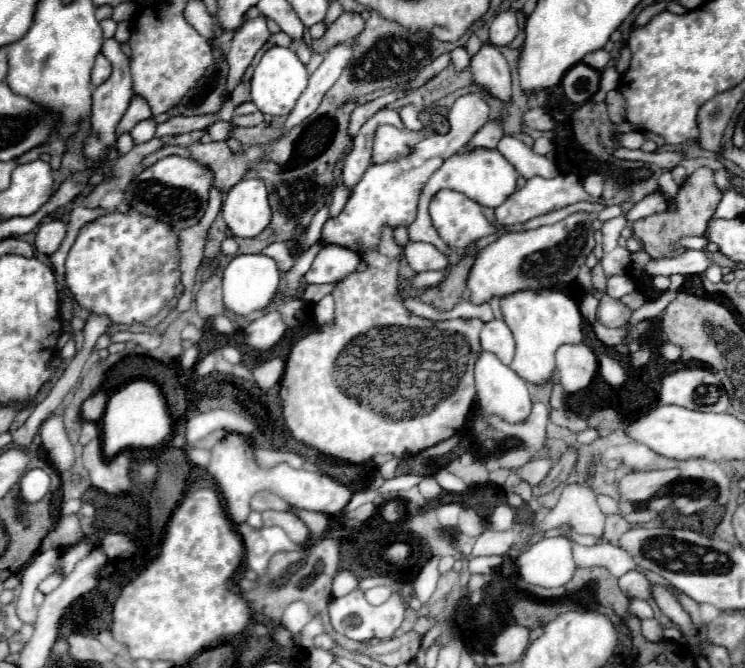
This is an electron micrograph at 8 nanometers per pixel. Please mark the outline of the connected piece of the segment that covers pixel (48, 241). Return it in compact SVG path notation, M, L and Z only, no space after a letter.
M58 218L46 220L46 222L42 222L38 226L38 232L36 232L36 250L40 254L50 256L50 254L54 254L60 248L64 236L66 236L66 224L62 220L58 220Z

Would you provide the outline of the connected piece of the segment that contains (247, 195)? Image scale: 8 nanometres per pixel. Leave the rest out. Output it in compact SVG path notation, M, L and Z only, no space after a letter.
M256 178L240 180L224 198L222 216L234 236L258 236L268 226L272 216L264 182Z

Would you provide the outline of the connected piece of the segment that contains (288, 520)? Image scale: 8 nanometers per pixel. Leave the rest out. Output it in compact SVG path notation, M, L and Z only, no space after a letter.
M264 512L264 526L280 526L290 540L298 544L306 544L310 538L310 532L306 524L294 514L294 512Z

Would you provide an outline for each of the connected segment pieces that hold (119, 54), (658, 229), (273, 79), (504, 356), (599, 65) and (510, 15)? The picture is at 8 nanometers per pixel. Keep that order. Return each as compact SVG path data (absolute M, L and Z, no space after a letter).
M114 38L104 40L102 44L102 54L112 62L112 76L94 88L92 92L92 130L90 136L84 144L84 156L94 160L94 162L102 162L106 158L106 150L114 148L116 144L116 124L120 122L120 116L124 116L126 108L128 108L128 100L134 96L132 90L132 76L130 76L130 60L128 56L122 52L120 44Z
M694 170L678 188L678 194L674 198L676 208L674 210L664 210L646 218L640 218L634 222L634 234L642 242L644 252L648 252L654 260L658 258L674 258L684 252L684 248L672 248L678 240L686 236L696 236L706 232L708 218L714 214L718 202L722 198L722 192L714 186L714 172L712 170Z
M274 46L274 48L266 50L262 60L254 68L254 76L252 76L250 84L252 84L252 102L260 108L260 112L282 116L282 114L292 112L296 100L306 90L308 72L306 72L306 66L298 60L298 56L292 48Z
M504 320L486 322L480 334L480 344L484 350L496 354L504 364L510 364L514 358L514 338Z
M596 50L596 52L586 54L582 62L588 64L588 66L592 66L592 68L596 68L596 70L602 70L610 62L610 54L606 50Z
M504 10L498 12L490 24L490 42L496 46L510 44L518 34L518 12Z

